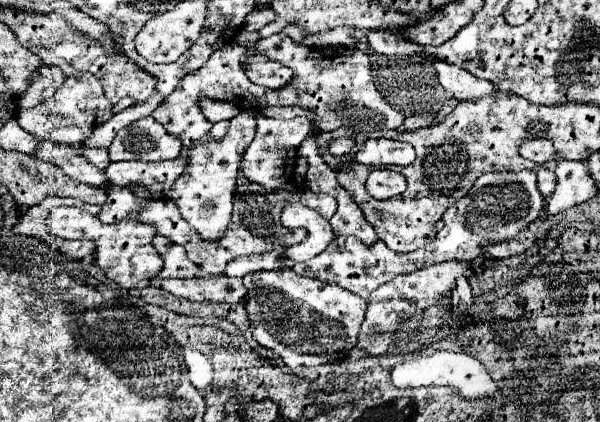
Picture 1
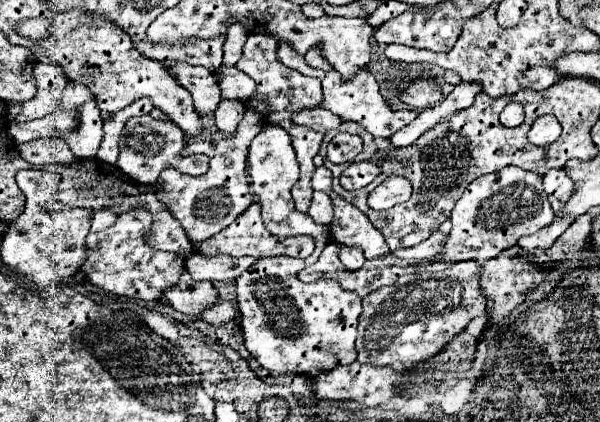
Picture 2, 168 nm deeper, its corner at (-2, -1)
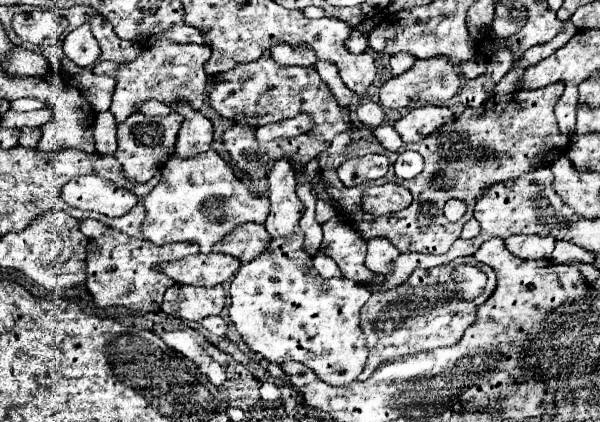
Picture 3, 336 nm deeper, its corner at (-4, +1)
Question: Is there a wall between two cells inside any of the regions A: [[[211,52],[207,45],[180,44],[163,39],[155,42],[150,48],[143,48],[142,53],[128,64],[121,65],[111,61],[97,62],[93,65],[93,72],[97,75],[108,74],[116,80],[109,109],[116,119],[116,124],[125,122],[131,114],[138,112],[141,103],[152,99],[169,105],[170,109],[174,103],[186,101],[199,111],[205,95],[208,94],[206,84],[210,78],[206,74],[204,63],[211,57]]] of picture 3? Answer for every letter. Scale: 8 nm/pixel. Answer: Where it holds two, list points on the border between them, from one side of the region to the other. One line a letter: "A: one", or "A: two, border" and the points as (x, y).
A: one

